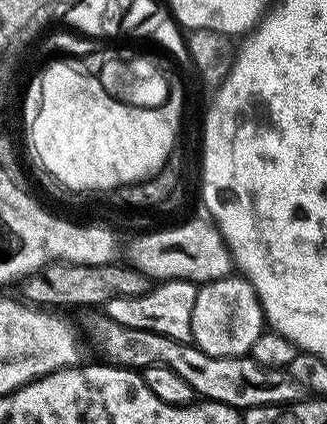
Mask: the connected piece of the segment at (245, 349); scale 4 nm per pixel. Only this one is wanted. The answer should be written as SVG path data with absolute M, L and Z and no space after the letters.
M243 277L233 278L214 279L208 283L200 284L195 297L195 309L191 309L192 342L203 353L207 353L211 357L248 356L252 345L263 332L261 302L257 299L257 294L253 292L253 286Z

